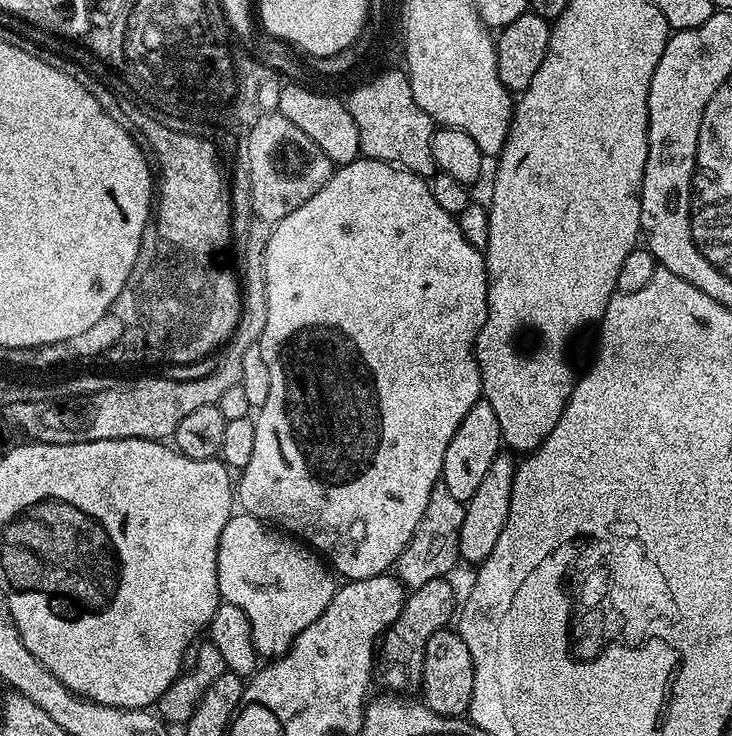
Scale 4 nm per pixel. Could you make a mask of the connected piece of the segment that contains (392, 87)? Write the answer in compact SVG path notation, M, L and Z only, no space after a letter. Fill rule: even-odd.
M400 75L384 76L384 79L376 80L375 84L369 84L368 88L358 86L353 92L347 93L346 103L350 114L354 118L354 126L358 126L358 138L360 139L361 153L370 160L384 160L388 164L394 164L397 168L405 168L416 176L431 177L437 171L436 159L430 150L434 122L426 110L417 103L412 104L408 92L408 86Z

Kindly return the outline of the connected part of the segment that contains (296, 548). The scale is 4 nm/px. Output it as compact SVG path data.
M233 514L227 517L224 521L222 538L216 541L216 549L218 550L216 565L218 566L221 601L238 606L238 610L246 614L250 622L252 645L256 648L257 657L279 658L283 656L295 642L296 636L302 634L306 626L310 626L310 622L319 620L326 609L333 607L338 580L330 571L329 565L311 547L269 526L257 516Z

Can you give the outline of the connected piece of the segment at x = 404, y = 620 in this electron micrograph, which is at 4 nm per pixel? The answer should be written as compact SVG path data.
M443 578L426 582L407 593L398 618L382 637L382 652L384 648L384 656L388 659L388 669L384 672L385 689L399 694L412 694L419 689L426 642L430 634L440 628L449 627L448 619L451 616L453 619L457 608L458 596L456 600L456 592L452 589L451 582Z

